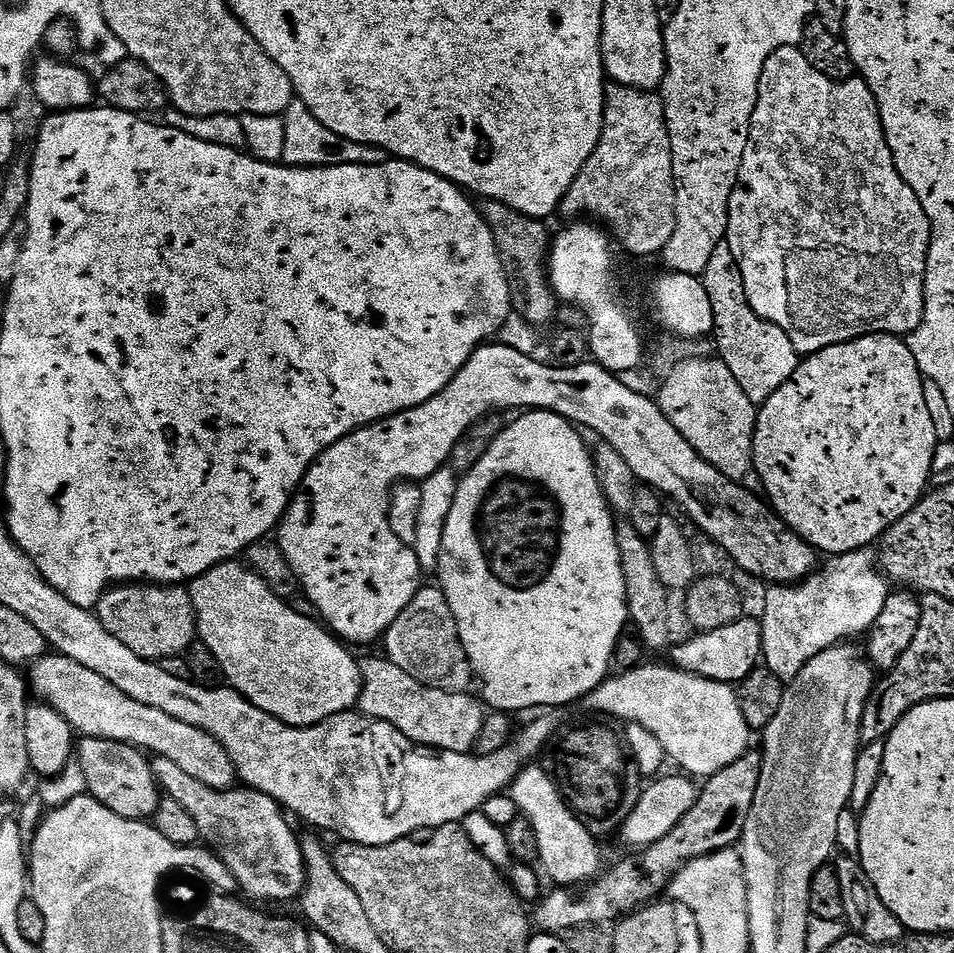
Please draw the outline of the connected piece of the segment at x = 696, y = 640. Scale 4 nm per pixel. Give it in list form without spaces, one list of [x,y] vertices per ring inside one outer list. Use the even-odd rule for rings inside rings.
[[[742,618],[722,630],[710,630],[693,635],[693,640],[684,640],[671,649],[671,663],[695,676],[701,676],[714,682],[739,685],[761,663],[764,647],[759,619]]]

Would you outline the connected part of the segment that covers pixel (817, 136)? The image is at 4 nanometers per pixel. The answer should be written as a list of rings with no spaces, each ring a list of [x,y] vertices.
[[[799,47],[774,50],[774,54],[770,54],[770,58],[766,58],[766,66],[762,66],[762,78],[758,86],[758,102],[754,106],[754,114],[750,122],[750,138],[746,142],[746,154],[742,154],[742,166],[738,170],[738,182],[730,194],[730,206],[728,207],[728,235],[726,237],[726,243],[733,252],[734,261],[737,262],[738,270],[741,271],[742,286],[745,287],[748,305],[754,310],[754,314],[758,314],[758,318],[762,318],[766,322],[770,322],[774,326],[786,330],[790,342],[794,342],[794,350],[799,352],[801,357],[811,356],[813,352],[826,350],[826,346],[845,344],[846,342],[857,340],[863,336],[879,336],[883,334],[886,336],[899,336],[901,338],[907,337],[908,333],[913,332],[913,330],[919,326],[924,317],[926,258],[930,250],[931,237],[930,218],[926,218],[926,210],[922,210],[922,202],[918,202],[918,194],[914,194],[914,190],[910,190],[910,186],[906,186],[902,174],[898,174],[898,166],[894,166],[894,154],[890,154],[890,146],[886,142],[886,134],[882,130],[882,118],[878,110],[876,95],[872,93],[868,83],[859,78],[842,81],[831,80],[830,78],[826,78],[826,74],[818,74],[818,70],[814,70],[814,66],[810,66],[810,62],[806,62],[806,58]]]

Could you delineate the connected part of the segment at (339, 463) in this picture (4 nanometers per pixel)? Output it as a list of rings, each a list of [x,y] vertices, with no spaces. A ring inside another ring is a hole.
[[[485,342],[477,348],[475,354],[462,366],[462,370],[458,370],[458,374],[454,374],[452,381],[443,388],[438,394],[434,394],[434,398],[430,398],[426,402],[422,402],[422,406],[411,408],[405,412],[399,412],[393,416],[387,416],[385,420],[379,420],[373,424],[366,425],[365,428],[356,428],[349,436],[342,438],[338,442],[334,442],[334,446],[326,449],[321,456],[312,463],[310,470],[304,475],[304,481],[300,483],[296,490],[296,495],[292,497],[288,508],[284,512],[284,517],[280,519],[278,525],[278,543],[282,554],[286,554],[286,562],[290,562],[290,566],[294,570],[294,574],[300,583],[300,592],[303,599],[311,602],[315,615],[341,641],[352,644],[372,644],[381,639],[384,633],[388,631],[398,618],[398,614],[402,614],[402,610],[406,610],[406,606],[410,606],[410,602],[414,602],[414,598],[420,593],[422,587],[422,573],[420,563],[416,557],[416,549],[410,544],[404,544],[401,538],[390,528],[390,518],[388,511],[390,510],[390,502],[392,498],[392,488],[396,484],[404,481],[423,482],[426,478],[430,478],[438,471],[439,468],[445,467],[452,459],[452,451],[454,446],[458,446],[458,438],[462,438],[462,434],[466,434],[466,430],[470,430],[470,426],[474,426],[478,421],[484,419],[485,416],[493,414],[507,413],[507,408],[520,408],[516,410],[543,410],[553,412],[562,418],[566,418],[572,424],[579,426],[581,429],[593,432],[603,443],[614,446],[614,450],[618,450],[618,454],[622,454],[622,459],[628,463],[630,470],[634,470],[637,481],[641,485],[655,488],[657,492],[663,494],[669,501],[673,500],[738,567],[744,572],[749,572],[752,576],[757,576],[760,580],[769,580],[767,583],[772,586],[787,586],[790,584],[798,584],[808,576],[812,575],[817,567],[816,559],[818,553],[798,534],[794,534],[794,530],[790,530],[780,520],[780,515],[773,510],[759,495],[755,496],[748,488],[743,488],[745,485],[738,480],[731,480],[726,474],[719,472],[710,462],[706,462],[706,458],[702,458],[698,454],[698,450],[694,450],[694,446],[690,446],[690,442],[686,442],[686,438],[682,438],[682,434],[678,434],[678,430],[674,430],[674,422],[670,422],[670,418],[666,418],[666,414],[662,414],[659,403],[655,399],[652,400],[648,396],[643,396],[640,392],[635,392],[628,384],[623,384],[621,377],[614,372],[608,372],[606,369],[595,362],[585,362],[580,365],[559,367],[555,363],[548,362],[543,364],[542,361],[536,360],[535,355],[519,353],[518,350],[511,349],[499,342]]]

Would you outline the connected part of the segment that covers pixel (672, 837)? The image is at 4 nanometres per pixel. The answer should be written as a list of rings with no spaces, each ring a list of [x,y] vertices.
[[[749,750],[738,758],[738,762],[730,762],[730,766],[722,766],[722,770],[707,777],[690,814],[686,814],[666,838],[654,842],[639,855],[628,854],[632,856],[618,861],[609,872],[607,869],[591,881],[590,887],[584,890],[589,892],[575,896],[572,893],[575,891],[560,886],[549,896],[548,893],[541,895],[535,905],[536,912],[534,908],[535,927],[541,933],[563,934],[572,928],[604,926],[607,920],[619,921],[641,906],[653,903],[659,897],[656,895],[672,883],[673,876],[692,860],[739,845],[742,830],[746,830],[746,818],[750,818],[750,806],[754,806],[754,794],[758,794],[761,759],[759,751]]]

